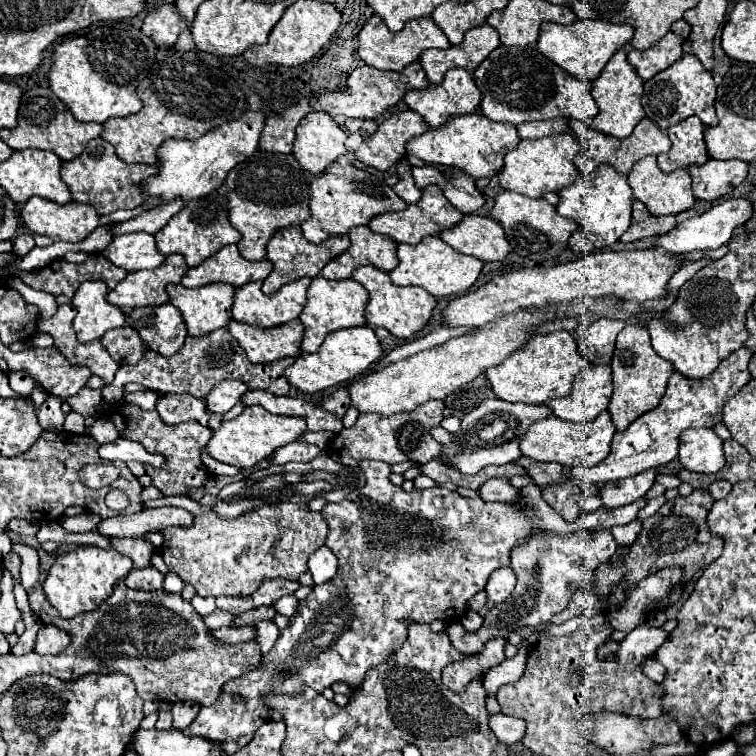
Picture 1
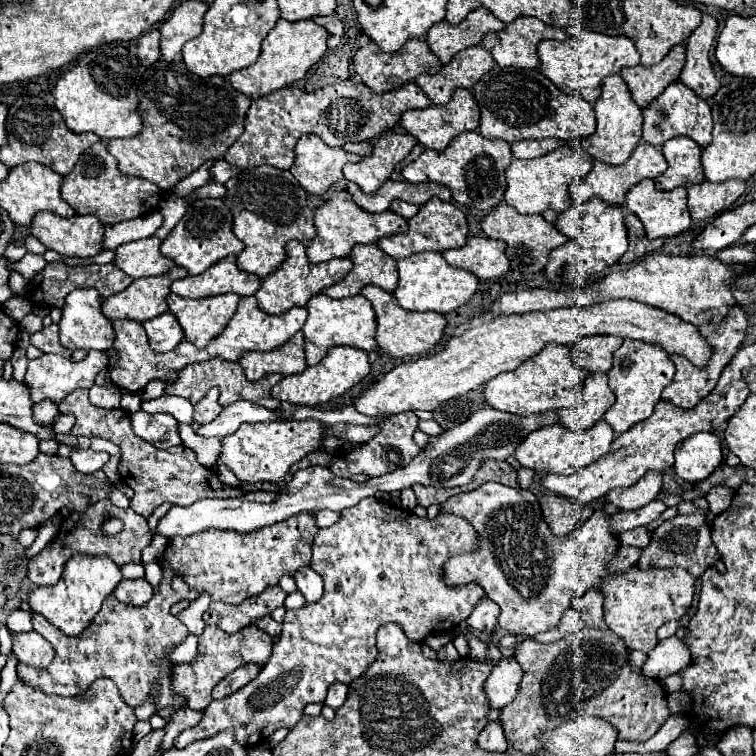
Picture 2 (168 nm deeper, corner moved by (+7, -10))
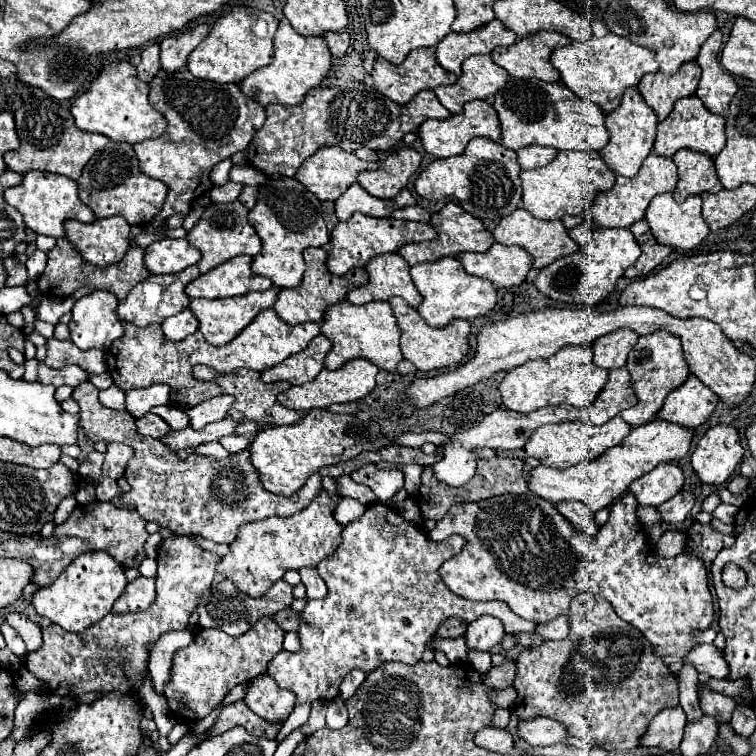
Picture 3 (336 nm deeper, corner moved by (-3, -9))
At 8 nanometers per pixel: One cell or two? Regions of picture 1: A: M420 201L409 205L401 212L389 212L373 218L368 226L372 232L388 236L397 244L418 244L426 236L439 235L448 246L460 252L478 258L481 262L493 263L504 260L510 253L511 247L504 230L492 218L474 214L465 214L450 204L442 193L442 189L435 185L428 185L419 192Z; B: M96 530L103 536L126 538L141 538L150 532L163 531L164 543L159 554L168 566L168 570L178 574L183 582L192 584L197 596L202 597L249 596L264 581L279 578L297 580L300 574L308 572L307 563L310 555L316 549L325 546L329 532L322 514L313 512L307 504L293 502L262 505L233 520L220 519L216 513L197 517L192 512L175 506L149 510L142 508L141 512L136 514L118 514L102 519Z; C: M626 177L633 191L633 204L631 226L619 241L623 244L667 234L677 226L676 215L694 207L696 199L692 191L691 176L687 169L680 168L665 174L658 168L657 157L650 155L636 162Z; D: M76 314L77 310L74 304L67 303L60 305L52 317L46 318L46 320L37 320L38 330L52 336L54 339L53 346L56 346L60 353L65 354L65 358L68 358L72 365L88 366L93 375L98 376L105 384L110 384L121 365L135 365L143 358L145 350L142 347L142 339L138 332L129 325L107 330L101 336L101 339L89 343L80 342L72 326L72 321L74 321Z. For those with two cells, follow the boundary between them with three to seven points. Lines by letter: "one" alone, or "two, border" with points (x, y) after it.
A: two, border (465, 215), (452, 227), (445, 228), (439, 235)
B: two, border (196, 516), (189, 526), (176, 525), (163, 531)
C: two, border (633, 199), (639, 199), (654, 215), (675, 215)
D: two, border (101, 339), (100, 342), (106, 351), (121, 364)

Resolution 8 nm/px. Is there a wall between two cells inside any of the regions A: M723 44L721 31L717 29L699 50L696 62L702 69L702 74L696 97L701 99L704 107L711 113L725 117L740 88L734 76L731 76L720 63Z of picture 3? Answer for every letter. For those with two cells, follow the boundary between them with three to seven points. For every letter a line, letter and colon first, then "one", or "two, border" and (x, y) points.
A: one

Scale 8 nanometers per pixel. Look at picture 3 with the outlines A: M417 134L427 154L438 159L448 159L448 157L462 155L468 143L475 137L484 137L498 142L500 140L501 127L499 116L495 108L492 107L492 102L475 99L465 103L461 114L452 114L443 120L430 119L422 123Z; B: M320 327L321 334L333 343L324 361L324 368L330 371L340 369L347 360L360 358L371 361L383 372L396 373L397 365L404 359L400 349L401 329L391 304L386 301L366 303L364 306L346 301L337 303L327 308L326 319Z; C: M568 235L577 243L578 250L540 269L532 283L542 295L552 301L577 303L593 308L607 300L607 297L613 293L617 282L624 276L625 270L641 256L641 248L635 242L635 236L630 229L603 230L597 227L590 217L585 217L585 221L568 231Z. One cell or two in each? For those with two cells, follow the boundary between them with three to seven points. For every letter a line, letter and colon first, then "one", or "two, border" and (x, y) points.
A: one
B: one
C: one

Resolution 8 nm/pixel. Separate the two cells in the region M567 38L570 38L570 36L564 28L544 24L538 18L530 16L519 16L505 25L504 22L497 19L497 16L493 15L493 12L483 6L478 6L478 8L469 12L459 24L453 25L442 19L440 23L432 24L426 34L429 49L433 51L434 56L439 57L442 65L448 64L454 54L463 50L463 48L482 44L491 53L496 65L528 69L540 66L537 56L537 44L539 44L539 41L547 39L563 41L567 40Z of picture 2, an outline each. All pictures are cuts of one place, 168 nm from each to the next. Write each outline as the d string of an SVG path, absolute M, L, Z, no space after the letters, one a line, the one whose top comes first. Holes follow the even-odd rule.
M478 6L459 24L450 24L445 19L432 24L426 34L426 41L434 56L439 57L444 65L463 48L481 44L486 33L500 32L502 28L505 28L504 22L497 19L489 9Z
M519 16L508 22L505 28L500 32L489 32L482 38L482 46L491 53L494 63L501 67L515 66L518 68L538 68L540 66L539 58L537 56L537 44L541 40L567 40L570 38L567 30L550 26L538 20L538 18L530 16Z

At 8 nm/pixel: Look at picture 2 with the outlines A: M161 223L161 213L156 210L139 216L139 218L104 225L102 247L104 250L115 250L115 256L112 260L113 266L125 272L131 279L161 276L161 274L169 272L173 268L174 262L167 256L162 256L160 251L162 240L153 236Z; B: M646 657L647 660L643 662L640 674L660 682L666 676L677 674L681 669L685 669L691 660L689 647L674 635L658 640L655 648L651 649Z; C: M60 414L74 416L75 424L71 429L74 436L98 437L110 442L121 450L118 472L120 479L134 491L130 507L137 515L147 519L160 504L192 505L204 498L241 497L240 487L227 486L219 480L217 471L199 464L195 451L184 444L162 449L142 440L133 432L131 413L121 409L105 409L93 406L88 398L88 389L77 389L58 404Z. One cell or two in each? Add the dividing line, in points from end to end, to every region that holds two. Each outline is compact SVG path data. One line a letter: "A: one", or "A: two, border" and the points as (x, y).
A: two, border (152, 235), (122, 242), (114, 249)
B: one
C: one

